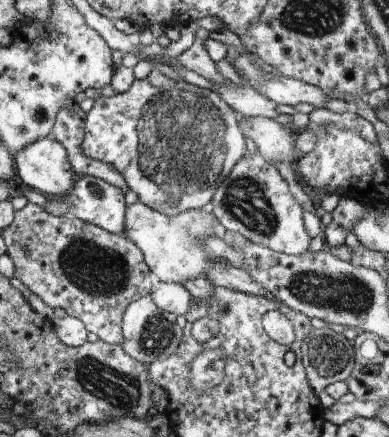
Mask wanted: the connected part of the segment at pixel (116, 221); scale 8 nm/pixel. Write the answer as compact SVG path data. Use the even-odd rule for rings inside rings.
M84 175L66 192L66 196L48 198L46 204L41 207L52 216L69 216L78 221L98 225L100 228L114 234L125 234L125 214L128 205L124 198L124 192L118 186L110 184L109 181L94 178L92 175Z

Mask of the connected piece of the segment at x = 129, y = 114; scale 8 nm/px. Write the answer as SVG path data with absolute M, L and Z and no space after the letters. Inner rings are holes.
M154 68L146 78L142 80L135 79L128 91L110 97L102 95L98 100L94 99L92 109L85 118L83 151L88 158L100 160L100 162L106 162L106 164L114 166L126 179L128 188L138 196L138 201L158 212L166 213L167 215L175 215L176 213L186 212L189 208L202 208L205 205L210 206L218 184L230 174L230 171L236 166L238 160L246 154L244 136L240 134L240 130L238 130L238 126L236 126L234 111L235 110L232 110L229 104L224 104L224 102L218 98L218 95L212 92L210 88L201 88L198 87L198 84L186 82L179 83L178 80L172 80L170 76L166 76L166 72Z

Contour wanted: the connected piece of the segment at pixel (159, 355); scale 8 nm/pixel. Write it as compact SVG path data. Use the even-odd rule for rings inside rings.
M146 295L129 304L122 318L122 334L124 334L124 340L120 346L146 367L170 358L184 338L184 330L176 323L176 316L166 314L163 309L158 308L151 295Z

